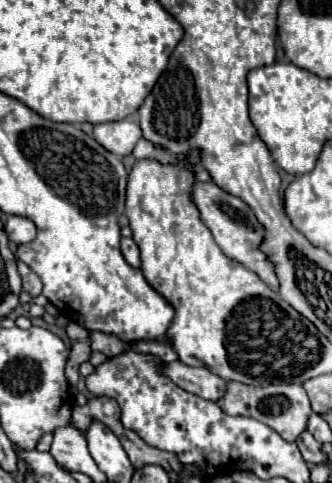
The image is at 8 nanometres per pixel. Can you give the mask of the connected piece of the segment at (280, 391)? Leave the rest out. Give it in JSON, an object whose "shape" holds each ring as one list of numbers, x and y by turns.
{"shape":[[228,382,228,392,216,402,230,416,252,416,266,426,274,428,284,440,294,442,306,428,306,420,312,414,306,390,300,384,272,384,270,388,250,388,246,384]]}

